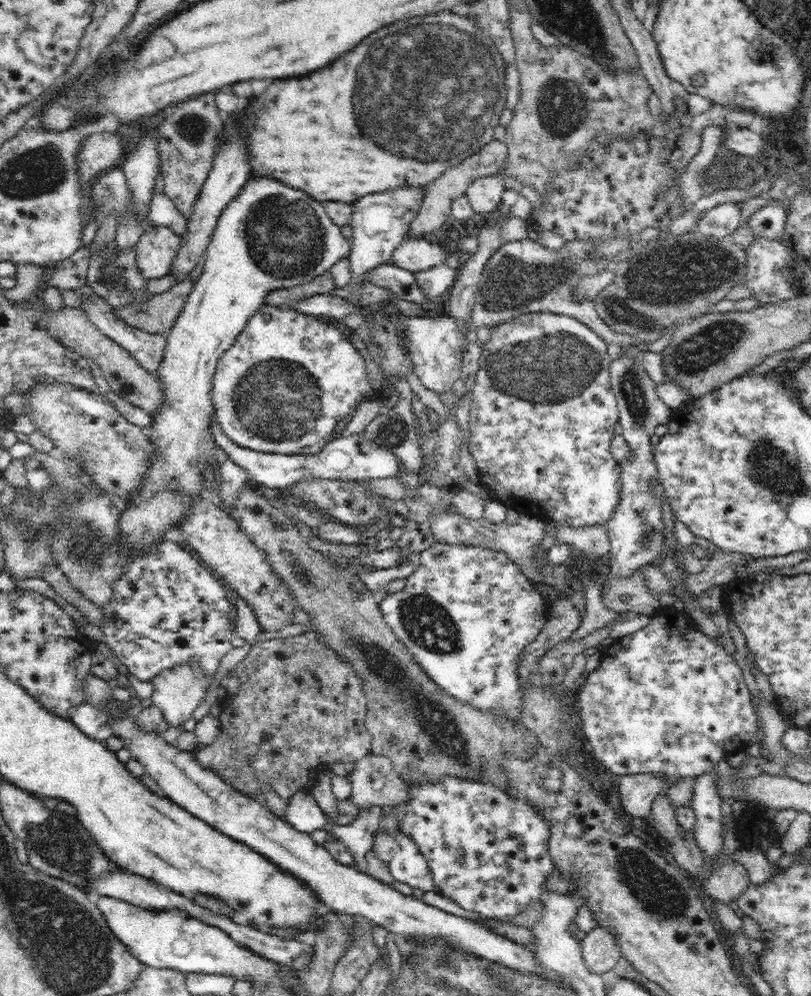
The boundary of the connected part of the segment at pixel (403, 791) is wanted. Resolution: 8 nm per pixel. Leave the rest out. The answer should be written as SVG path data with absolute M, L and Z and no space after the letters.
M368 754L356 762L352 774L352 796L350 800L358 806L406 806L412 800L410 784L400 778L394 764L384 756Z

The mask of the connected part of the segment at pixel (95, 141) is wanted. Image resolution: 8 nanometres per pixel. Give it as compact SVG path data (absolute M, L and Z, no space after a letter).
M116 132L86 136L74 158L76 158L76 174L86 184L104 168L114 166L118 158L122 158L122 140L118 138Z

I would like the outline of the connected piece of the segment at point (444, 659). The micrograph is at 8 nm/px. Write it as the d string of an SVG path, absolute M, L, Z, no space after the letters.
M436 542L418 556L416 572L406 578L404 590L380 598L380 612L442 692L478 710L498 710L510 720L520 720L524 688L516 676L516 656L538 638L550 618L550 606L544 606L530 578L512 558L504 552Z

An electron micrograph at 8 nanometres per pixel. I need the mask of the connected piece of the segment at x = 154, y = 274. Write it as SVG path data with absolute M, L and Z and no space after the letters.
M168 228L146 232L136 244L136 268L144 280L158 280L170 274L182 238Z

